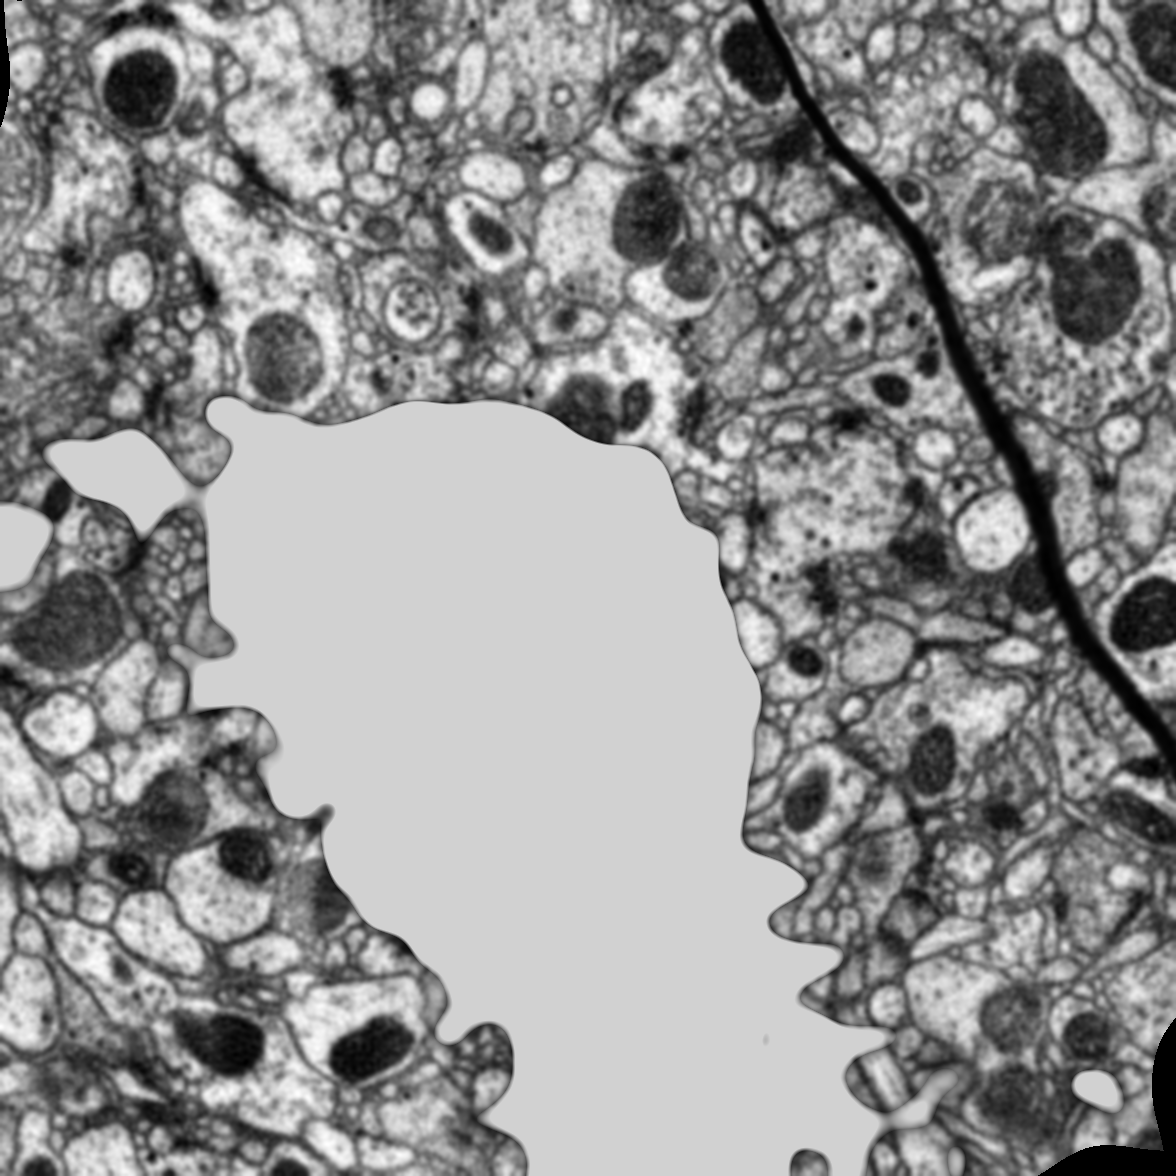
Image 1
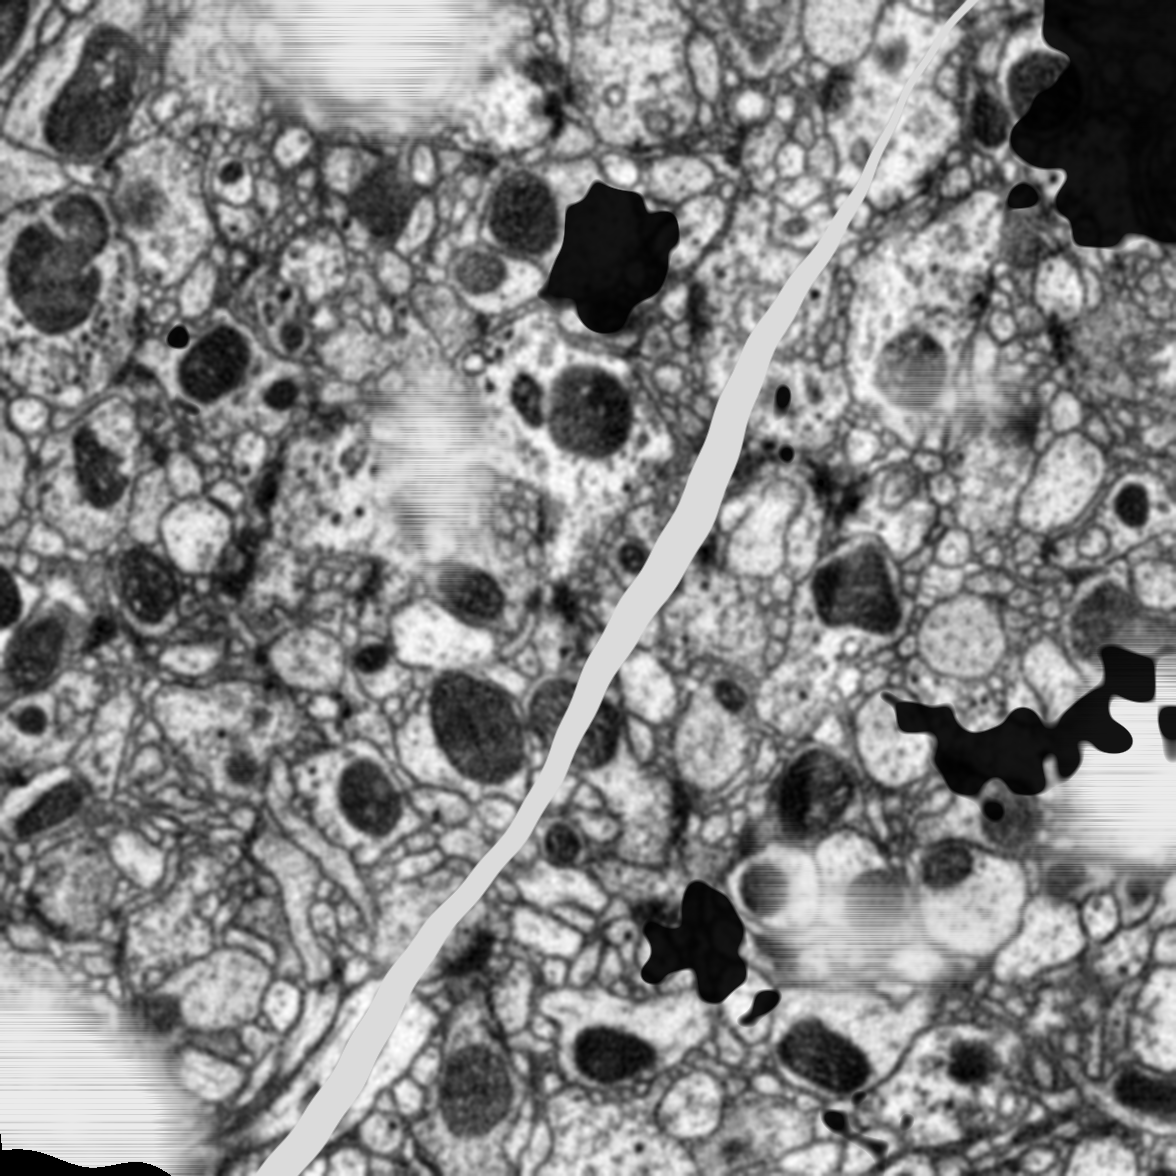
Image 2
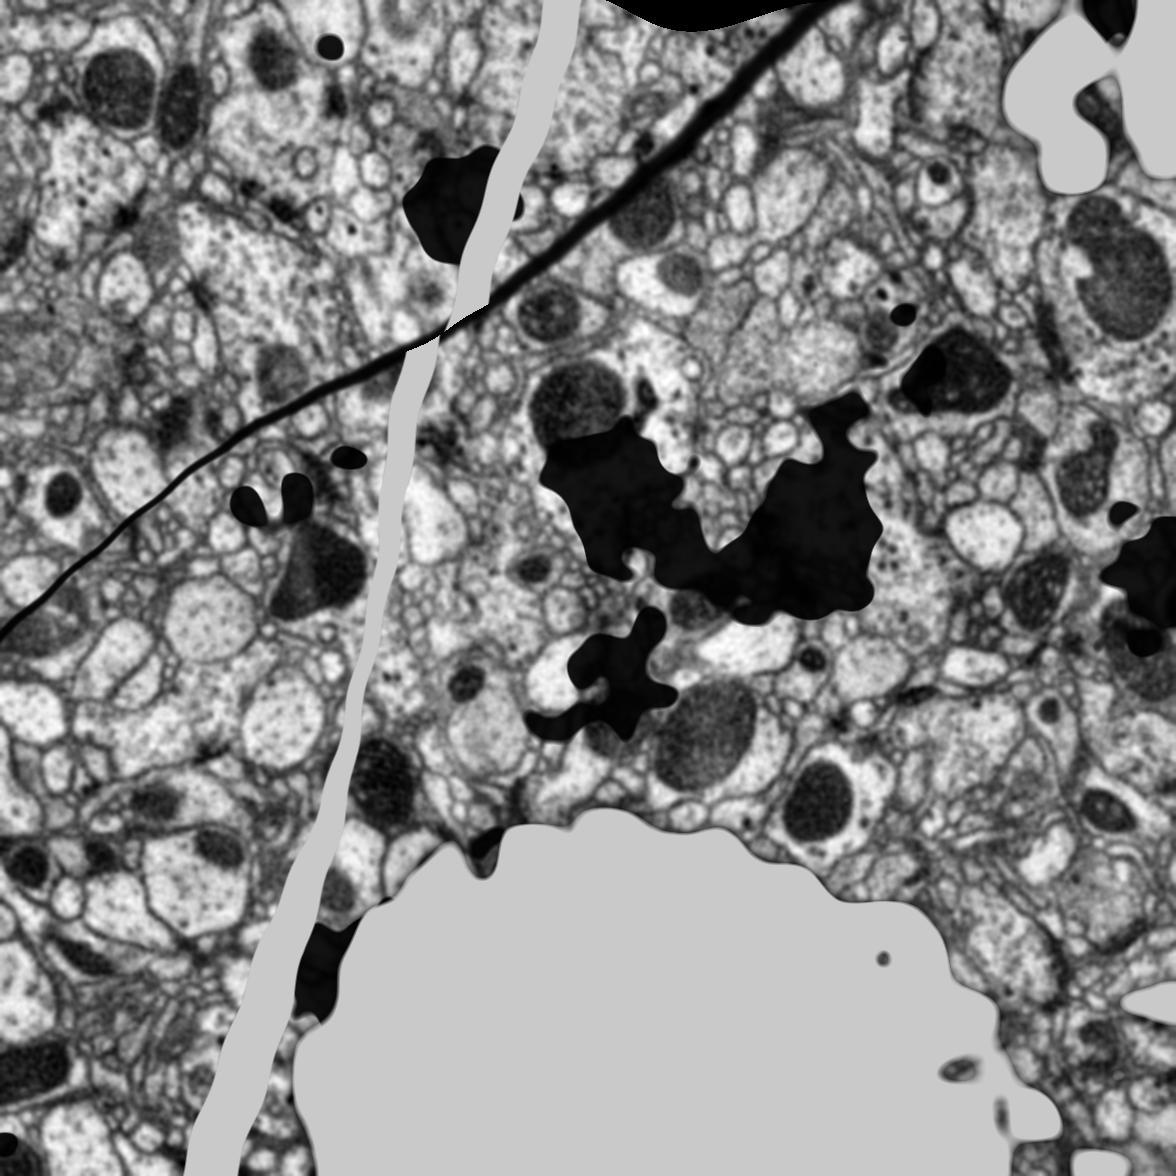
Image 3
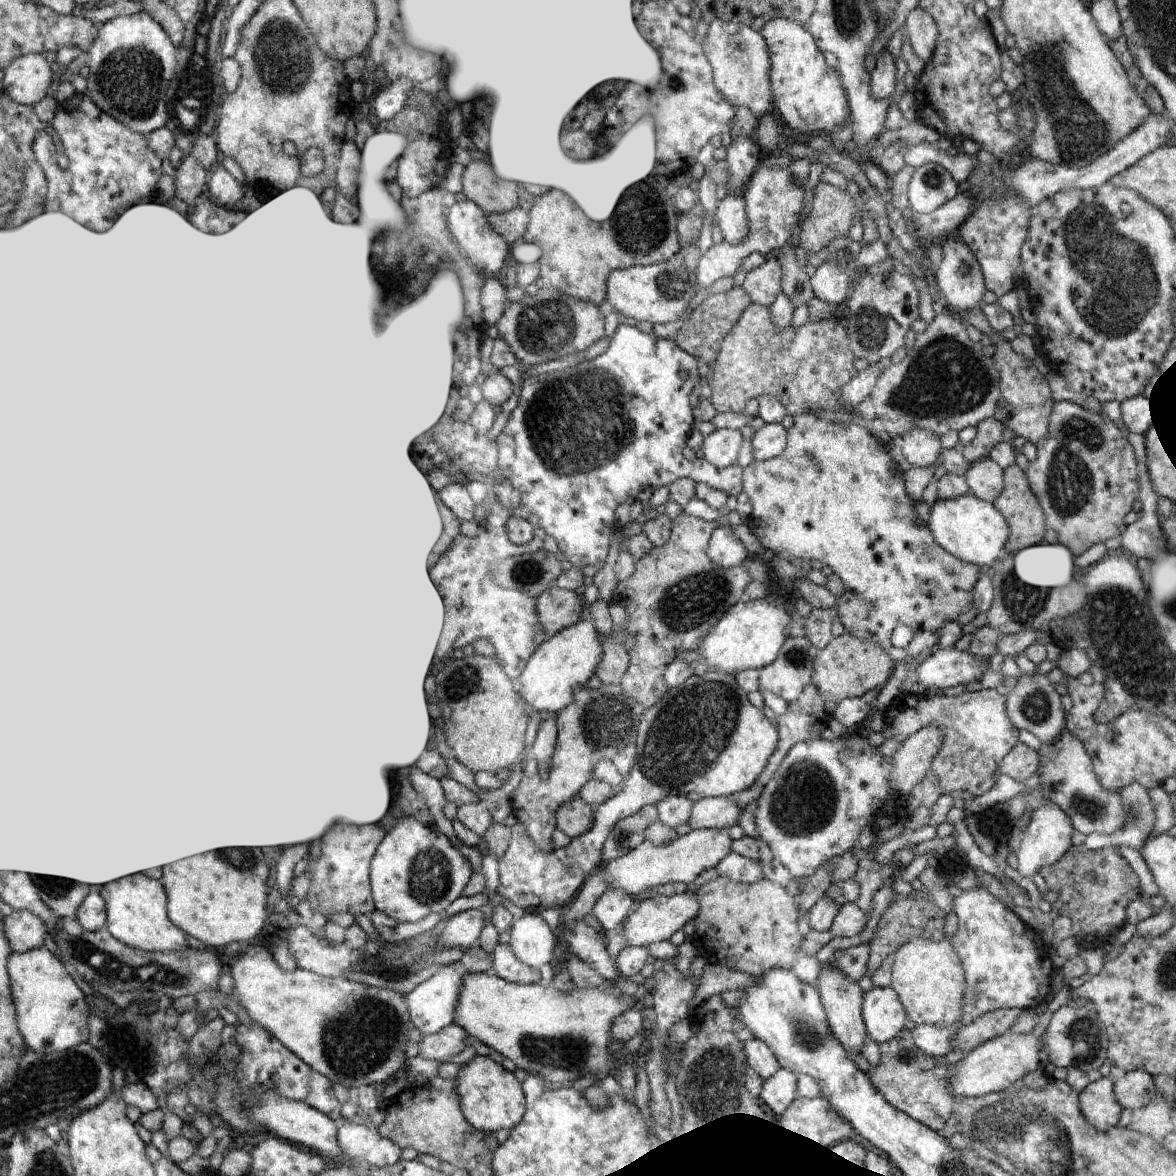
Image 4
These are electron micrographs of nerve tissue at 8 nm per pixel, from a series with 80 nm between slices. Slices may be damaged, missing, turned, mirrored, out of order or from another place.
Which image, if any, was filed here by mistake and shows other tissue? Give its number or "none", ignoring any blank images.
none

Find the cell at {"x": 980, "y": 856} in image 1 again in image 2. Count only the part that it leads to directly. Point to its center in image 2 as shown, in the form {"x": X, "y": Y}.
{"x": 167, "y": 934}

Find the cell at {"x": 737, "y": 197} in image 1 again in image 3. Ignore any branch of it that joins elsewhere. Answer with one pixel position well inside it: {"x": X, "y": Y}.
{"x": 745, "y": 143}

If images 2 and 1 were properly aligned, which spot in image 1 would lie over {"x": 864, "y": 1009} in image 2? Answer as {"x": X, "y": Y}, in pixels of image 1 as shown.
{"x": 331, "y": 998}

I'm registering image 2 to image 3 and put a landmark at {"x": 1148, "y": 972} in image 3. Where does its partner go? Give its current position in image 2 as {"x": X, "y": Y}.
{"x": 29, "y": 959}

